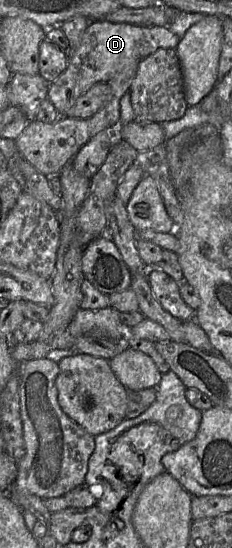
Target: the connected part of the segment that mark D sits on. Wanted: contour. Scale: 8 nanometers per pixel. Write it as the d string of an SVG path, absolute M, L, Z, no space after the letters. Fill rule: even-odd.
M104 19L90 21L81 42L75 50L68 51L69 61L66 70L49 85L48 99L61 116L66 116L79 97L99 82L108 82L128 64L140 62L159 49L176 49L180 38L164 26L139 26L129 23L111 23Z

